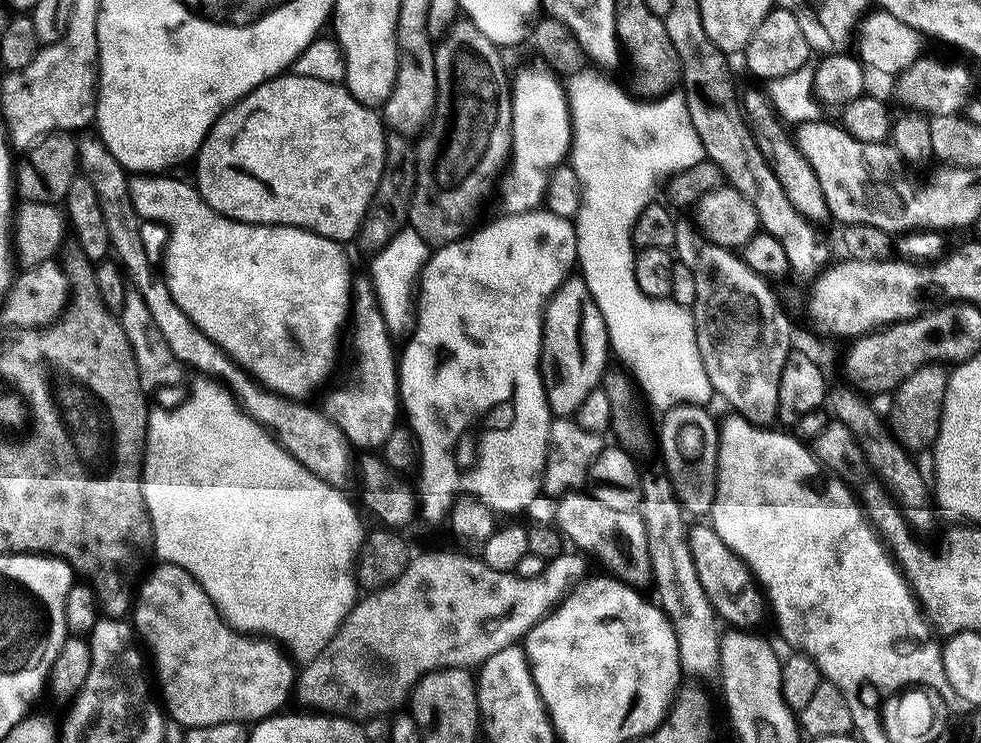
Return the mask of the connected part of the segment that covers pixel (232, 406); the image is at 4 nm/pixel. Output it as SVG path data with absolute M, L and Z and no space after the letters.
M204 379L208 380L193 382L188 397L181 404L176 404L173 408L153 407L148 414L148 440L144 444L144 471L140 485L152 519L152 543L155 555L157 557L160 555L159 559L163 563L177 564L182 570L189 572L200 583L202 590L206 590L206 594L214 602L221 616L237 632L255 634L277 645L284 644L283 651L289 657L292 655L294 659L300 660L301 665L306 665L328 645L330 638L334 638L334 634L356 605L358 581L354 569L356 557L360 555L360 545L364 542L366 528L360 525L360 516L356 513L355 506L344 497L345 493L341 489L331 488L322 478L310 474L310 470L306 470L306 466L298 463L267 428L241 407L236 396L220 380Z

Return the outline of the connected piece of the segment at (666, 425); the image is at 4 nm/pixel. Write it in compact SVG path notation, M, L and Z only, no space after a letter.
M679 404L663 413L658 444L668 451L670 479L676 489L676 499L685 513L704 518L711 513L716 497L716 459L720 445L717 417L708 413L707 407L698 404Z

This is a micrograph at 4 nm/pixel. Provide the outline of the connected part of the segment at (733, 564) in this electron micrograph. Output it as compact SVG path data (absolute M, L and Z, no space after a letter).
M696 522L688 529L688 545L690 546L690 558L694 562L694 570L698 570L698 582L702 582L702 590L706 590L706 598L710 598L712 609L717 617L738 622L741 627L752 628L766 616L766 604L760 600L740 600L744 596L744 591L748 588L748 583L753 583L754 577L749 572L747 566L718 538L718 534L712 528L711 523Z

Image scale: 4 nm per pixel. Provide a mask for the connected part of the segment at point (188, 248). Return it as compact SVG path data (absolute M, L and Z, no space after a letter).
M136 174L131 177L128 181L128 197L132 199L132 205L136 207L137 217L141 221L144 220L153 220L156 224L165 224L168 227L168 245L164 248L164 272L162 268L162 279L165 284L167 284L168 289L170 290L170 294L172 295L172 301L179 306L179 308L187 314L190 318L190 322L194 322L194 326L198 326L198 330L202 330L202 334L206 334L206 338L210 338L210 342L214 342L219 346L225 354L228 355L230 359L232 359L233 363L242 368L244 372L248 374L258 384L261 388L281 397L287 398L292 402L300 402L303 401L306 397L311 394L315 388L320 388L324 383L328 380L328 375L332 372L332 367L336 364L336 351L340 348L340 331L344 328L344 323L349 323L350 320L350 309L354 304L354 275L352 276L352 268L348 265L348 256L343 252L341 245L337 243L335 240L331 240L330 238L322 238L318 234L314 234L313 232L308 232L305 228L281 228L279 226L257 226L254 224L243 224L242 222L238 222L237 220L231 220L230 218L226 218L225 216L220 216L215 212L212 207L210 207L206 201L202 197L200 197L200 193L196 191L195 187L191 183L188 184L184 180L175 180L172 177L172 174Z

